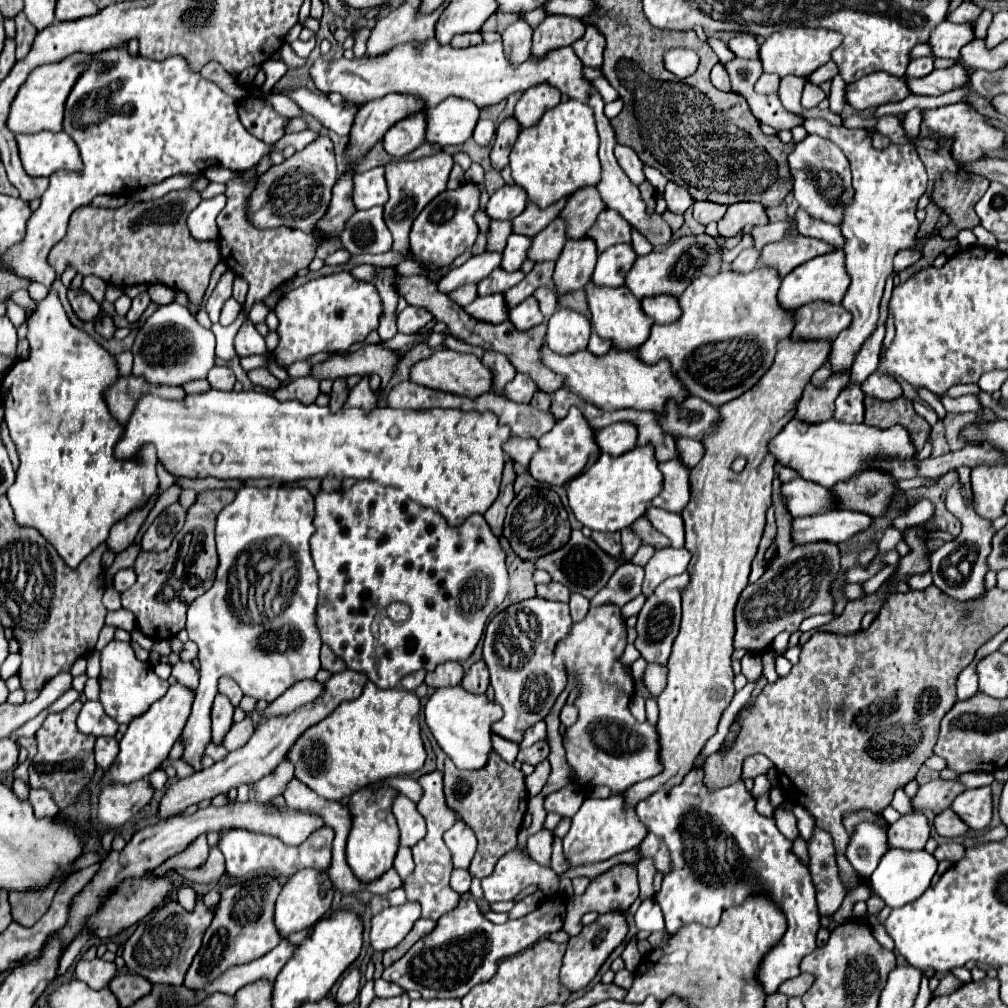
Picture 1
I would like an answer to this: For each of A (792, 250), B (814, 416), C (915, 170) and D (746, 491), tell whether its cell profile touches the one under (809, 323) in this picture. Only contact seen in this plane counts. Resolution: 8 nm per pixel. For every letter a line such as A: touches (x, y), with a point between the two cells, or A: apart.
A: apart
B: apart
C: touches (850, 322)
D: touches (810, 338)

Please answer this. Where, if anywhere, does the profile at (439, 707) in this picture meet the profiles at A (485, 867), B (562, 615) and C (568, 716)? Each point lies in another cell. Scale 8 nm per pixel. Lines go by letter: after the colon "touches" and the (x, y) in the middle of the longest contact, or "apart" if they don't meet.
A: touches (470, 769)
B: touches (500, 718)
C: apart

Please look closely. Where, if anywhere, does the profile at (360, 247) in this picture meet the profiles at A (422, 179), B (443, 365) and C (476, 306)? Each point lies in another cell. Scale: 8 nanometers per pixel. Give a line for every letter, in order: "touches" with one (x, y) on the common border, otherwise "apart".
A: touches (388, 228)
B: apart
C: apart

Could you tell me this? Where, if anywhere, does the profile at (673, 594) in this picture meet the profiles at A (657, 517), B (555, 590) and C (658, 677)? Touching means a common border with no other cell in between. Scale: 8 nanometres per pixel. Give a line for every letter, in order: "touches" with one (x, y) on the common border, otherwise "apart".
A: apart
B: apart
C: touches (657, 663)

